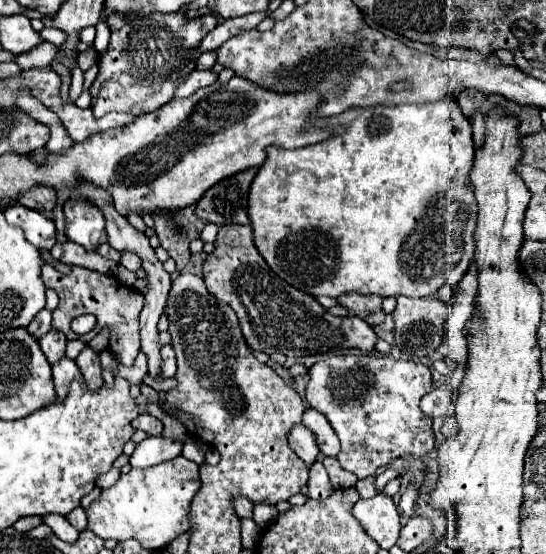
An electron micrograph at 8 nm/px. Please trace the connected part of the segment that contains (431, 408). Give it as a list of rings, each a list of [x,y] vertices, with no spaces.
[[[440,386],[440,388],[434,388],[430,390],[422,402],[420,402],[420,408],[424,414],[428,414],[430,418],[438,418],[438,416],[446,416],[450,412],[450,388],[446,386]]]

